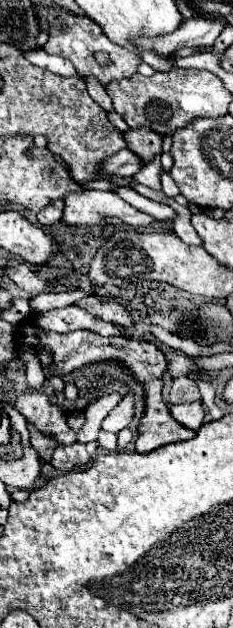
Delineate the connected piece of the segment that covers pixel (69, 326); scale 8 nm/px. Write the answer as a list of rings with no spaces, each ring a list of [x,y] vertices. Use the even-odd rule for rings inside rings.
[[[65,306],[65,308],[41,312],[41,314],[35,314],[35,320],[37,320],[37,324],[41,328],[53,330],[53,332],[73,332],[73,330],[85,328],[85,330],[97,332],[101,336],[119,334],[117,326],[97,320],[95,316],[91,316],[89,312],[85,312],[85,310],[77,308],[77,306]]]

